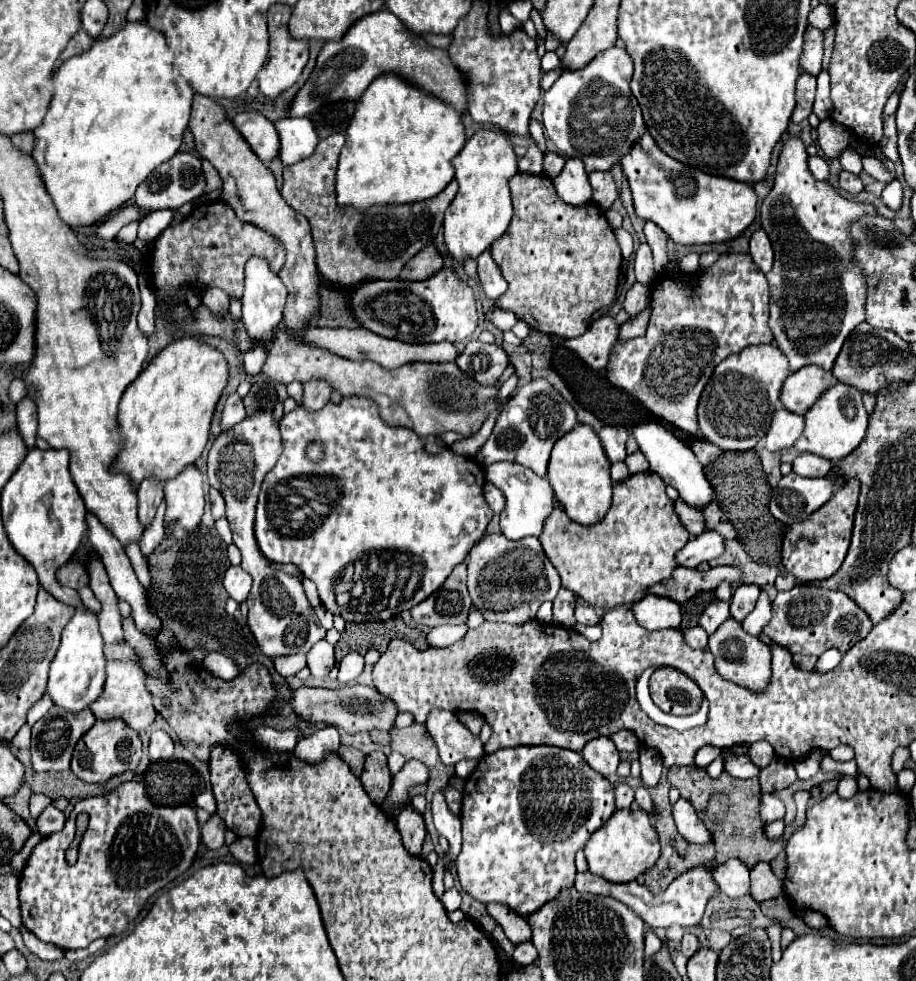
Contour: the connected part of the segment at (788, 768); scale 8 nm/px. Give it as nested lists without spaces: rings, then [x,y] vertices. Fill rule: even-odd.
[[[775,757],[767,767],[759,771],[759,785],[763,793],[775,793],[797,781],[793,761]]]

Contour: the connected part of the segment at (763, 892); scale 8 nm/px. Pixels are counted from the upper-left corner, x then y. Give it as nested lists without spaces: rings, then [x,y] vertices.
[[[759,862],[750,871],[751,895],[755,901],[765,901],[779,897],[783,893],[783,881],[772,872],[771,866],[766,862]]]

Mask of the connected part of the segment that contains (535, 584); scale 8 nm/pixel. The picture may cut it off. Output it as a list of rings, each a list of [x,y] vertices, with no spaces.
[[[501,533],[485,535],[467,555],[467,573],[469,573],[467,587],[469,587],[471,599],[481,609],[483,617],[487,621],[503,621],[503,623],[513,623],[513,625],[523,625],[523,621],[533,621],[539,605],[543,601],[553,601],[561,587],[561,577],[557,569],[551,565],[551,561],[547,559],[547,555],[543,553],[543,547],[537,537],[511,541],[503,537]]]

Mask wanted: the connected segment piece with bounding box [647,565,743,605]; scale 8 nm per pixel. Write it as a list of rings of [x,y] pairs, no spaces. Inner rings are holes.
[[[717,565],[717,567],[711,567],[707,571],[679,567],[679,569],[675,569],[671,579],[649,587],[647,593],[663,595],[663,597],[673,599],[679,605],[685,605],[687,601],[691,601],[699,593],[717,589],[723,581],[727,581],[731,585],[741,585],[743,583],[741,567],[737,567],[737,565]]]

